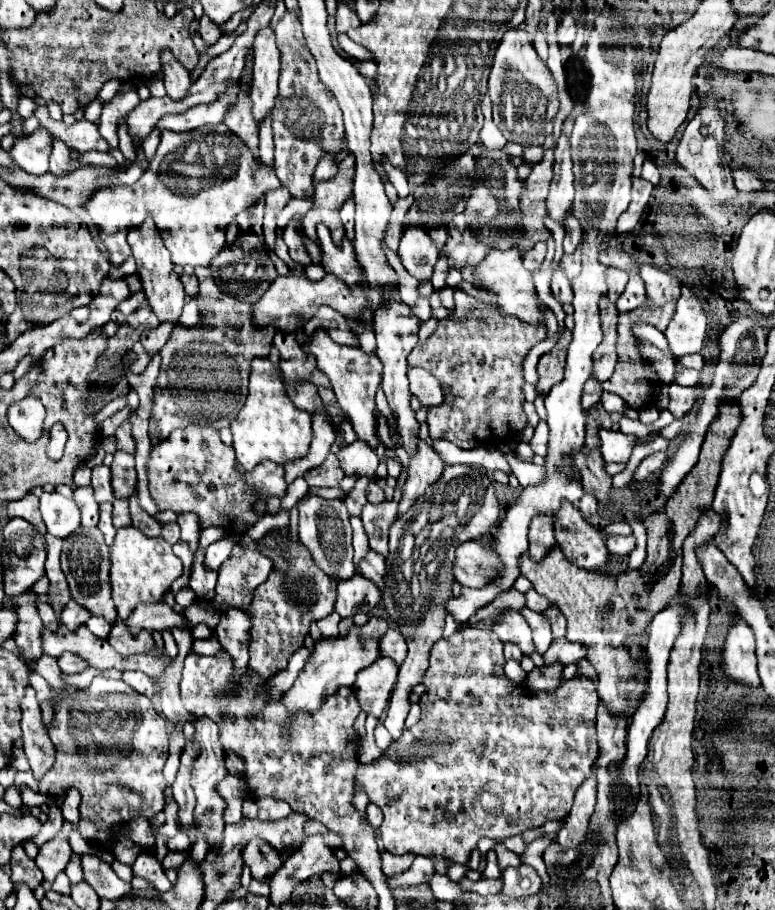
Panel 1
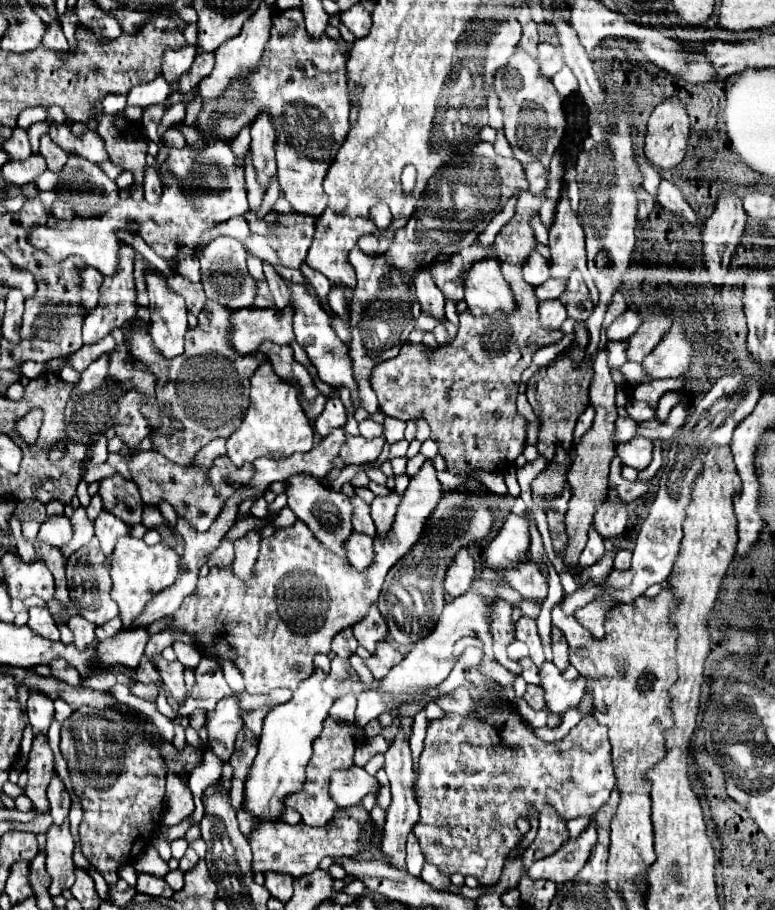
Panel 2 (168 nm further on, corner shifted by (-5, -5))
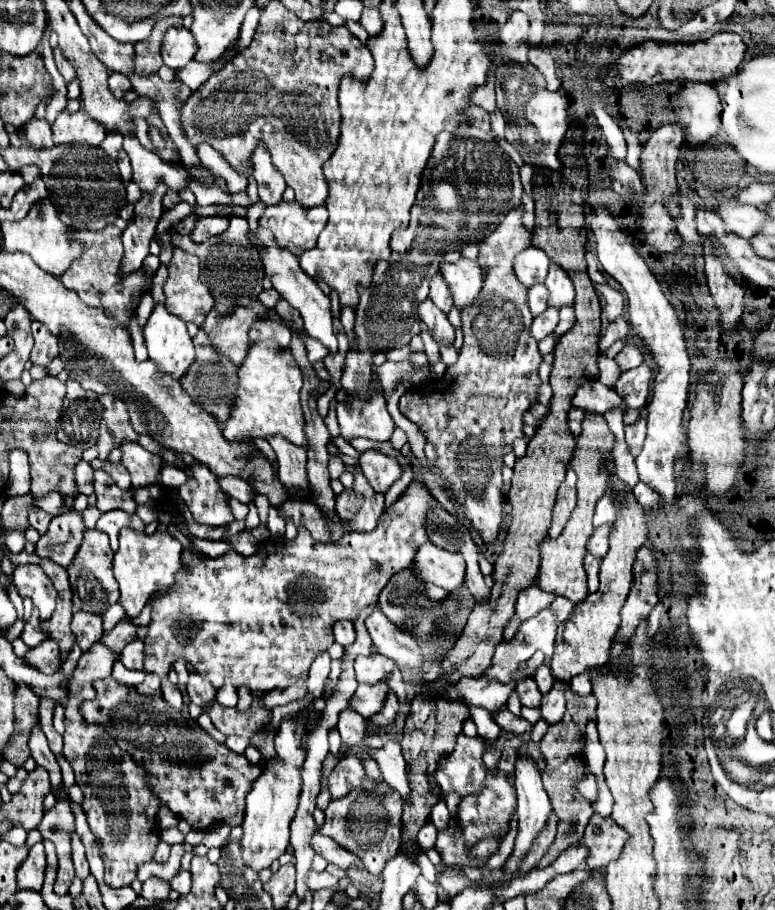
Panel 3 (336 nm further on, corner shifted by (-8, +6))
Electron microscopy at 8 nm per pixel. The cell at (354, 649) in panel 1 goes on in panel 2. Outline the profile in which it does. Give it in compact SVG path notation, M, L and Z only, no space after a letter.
M319 669L313 671L313 675L299 685L289 703L275 707L265 717L263 733L259 739L259 753L245 779L243 809L253 817L253 829L257 829L265 821L279 823L285 809L285 797L301 793L303 789L305 767L313 755L313 741L319 739L323 721L327 719L331 707L331 699L321 689L323 679L327 679L325 673L321 673Z

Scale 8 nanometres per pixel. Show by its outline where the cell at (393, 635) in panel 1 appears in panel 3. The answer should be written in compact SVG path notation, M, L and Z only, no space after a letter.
M368 654L368 656L356 656L354 670L360 684L376 684L386 678L388 672L396 668L396 662L382 654Z

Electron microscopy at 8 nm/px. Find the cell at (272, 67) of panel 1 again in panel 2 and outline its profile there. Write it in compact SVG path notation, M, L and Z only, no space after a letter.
M259 115L257 121L251 125L251 159L255 167L257 181L263 189L269 187L271 177L275 177L275 131L267 115Z

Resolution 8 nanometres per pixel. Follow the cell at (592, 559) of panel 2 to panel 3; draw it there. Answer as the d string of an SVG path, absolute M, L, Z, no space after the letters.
M586 552L584 556L584 570L588 574L588 592L596 592L598 588L598 570L600 570L600 558L592 556L590 552Z

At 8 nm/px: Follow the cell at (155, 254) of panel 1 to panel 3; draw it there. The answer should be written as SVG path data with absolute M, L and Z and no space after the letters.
M166 304L154 306L144 326L144 342L148 358L158 366L156 378L166 372L174 380L180 380L180 374L184 374L194 360L194 346L186 322L172 314Z

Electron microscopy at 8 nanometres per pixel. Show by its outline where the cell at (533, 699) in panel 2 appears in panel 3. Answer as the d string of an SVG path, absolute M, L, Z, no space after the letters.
M532 678L518 682L518 686L516 686L516 692L518 692L518 696L520 696L520 702L522 702L524 706L532 706L532 708L540 706L542 692L538 690L538 686L536 686L536 682L534 682Z

